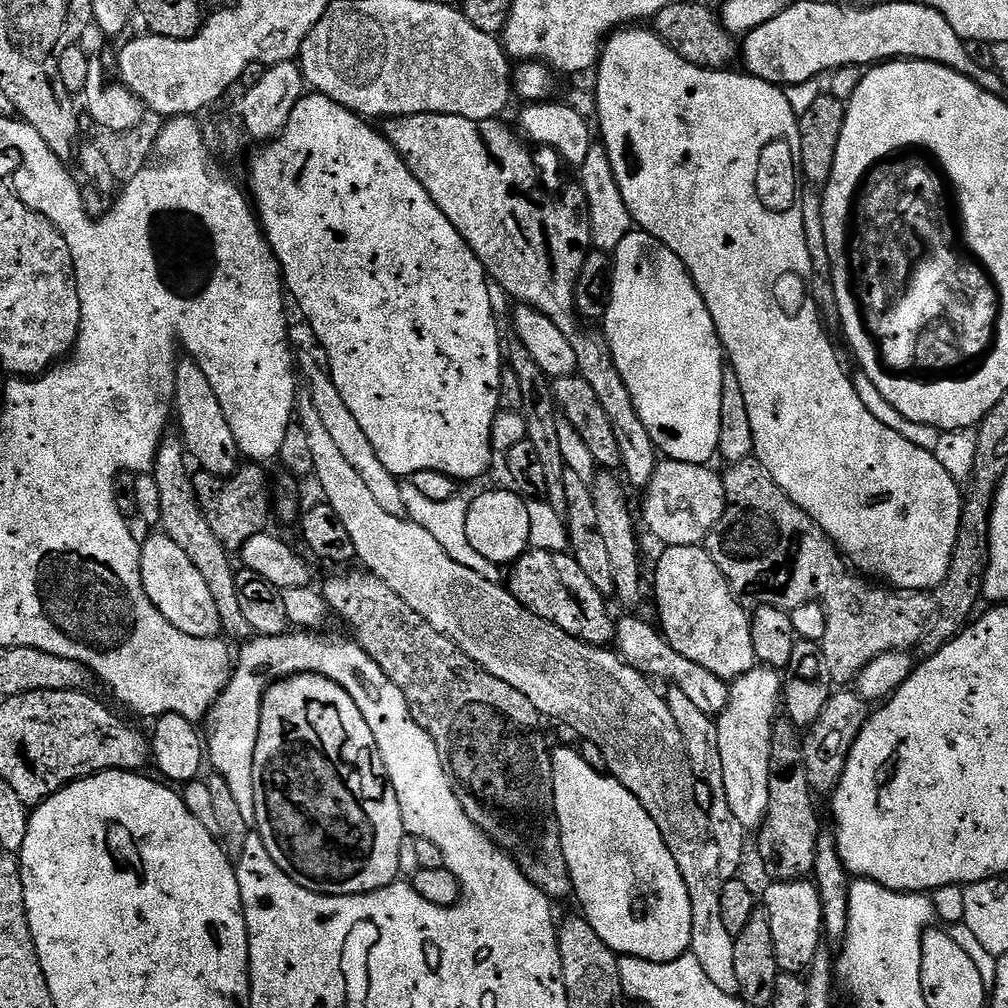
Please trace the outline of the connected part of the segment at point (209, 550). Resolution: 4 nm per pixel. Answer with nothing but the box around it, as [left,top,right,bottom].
[150,438,253,642]

